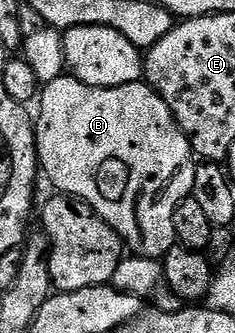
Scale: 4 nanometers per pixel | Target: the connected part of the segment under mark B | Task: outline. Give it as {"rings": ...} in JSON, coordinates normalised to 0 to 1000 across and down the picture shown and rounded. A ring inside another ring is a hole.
{"rings":[[[277,219],[179,264],[162,321],[166,357],[157,345],[145,360],[149,450],[179,523],[200,523],[230,571],[374,610],[506,703],[545,757],[668,781],[715,766],[753,736],[745,631],[813,586],[838,468],[677,276],[621,243],[511,261],[400,261]]]}

